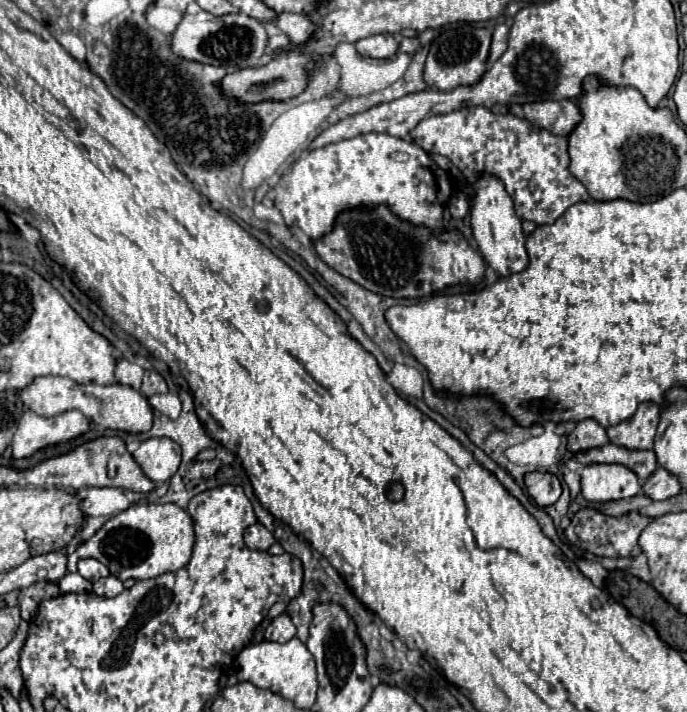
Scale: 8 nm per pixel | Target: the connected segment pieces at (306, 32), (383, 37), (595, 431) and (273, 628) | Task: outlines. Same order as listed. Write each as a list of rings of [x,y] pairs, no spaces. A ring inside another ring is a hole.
[[[283,13],[277,17],[277,21],[273,25],[279,27],[281,31],[285,31],[289,35],[291,43],[295,43],[295,45],[307,43],[315,33],[313,21],[307,15],[299,15],[299,13]]]
[[[381,33],[381,35],[371,35],[365,39],[359,39],[355,43],[357,51],[363,57],[375,57],[375,59],[389,59],[397,53],[399,49],[399,37],[391,33]]]
[[[585,419],[585,421],[577,423],[575,431],[567,437],[567,449],[573,455],[595,449],[595,447],[603,447],[607,443],[609,443],[609,437],[607,437],[605,429],[593,419]]]
[[[281,613],[271,621],[271,625],[265,631],[267,641],[277,641],[277,643],[287,643],[289,639],[295,637],[295,625],[287,613]]]

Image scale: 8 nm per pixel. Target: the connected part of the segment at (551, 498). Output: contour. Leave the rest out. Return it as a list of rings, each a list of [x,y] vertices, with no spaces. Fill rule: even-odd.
[[[529,473],[525,475],[525,485],[539,507],[553,505],[559,499],[559,479],[551,473]]]

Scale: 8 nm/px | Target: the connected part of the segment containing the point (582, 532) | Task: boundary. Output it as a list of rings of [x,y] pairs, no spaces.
[[[585,507],[585,509],[579,509],[575,513],[575,517],[571,519],[571,525],[565,529],[565,537],[585,549],[585,551],[591,551],[599,557],[635,557],[641,553],[641,547],[637,543],[641,531],[649,525],[649,517],[643,517],[639,513],[627,513],[627,515],[621,515],[621,517],[609,517],[609,515],[603,515],[601,511],[597,509],[591,509],[591,507]]]

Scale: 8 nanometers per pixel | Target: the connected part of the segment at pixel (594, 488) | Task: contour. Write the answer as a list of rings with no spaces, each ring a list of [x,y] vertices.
[[[593,463],[581,471],[581,493],[591,503],[633,497],[641,491],[637,475],[625,465]]]

